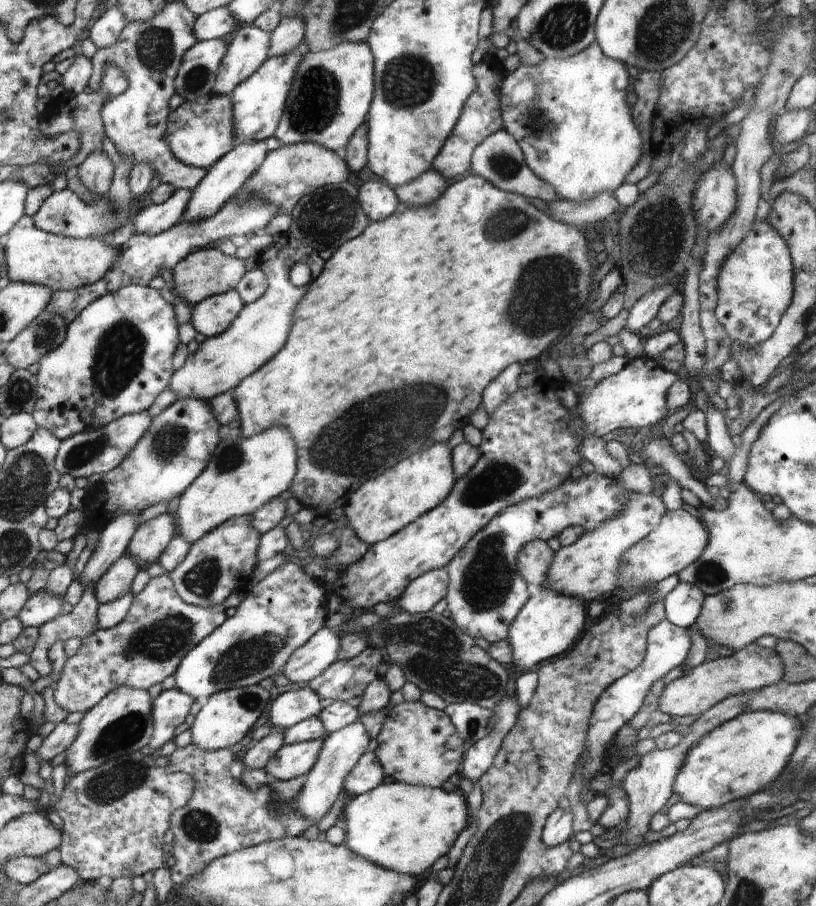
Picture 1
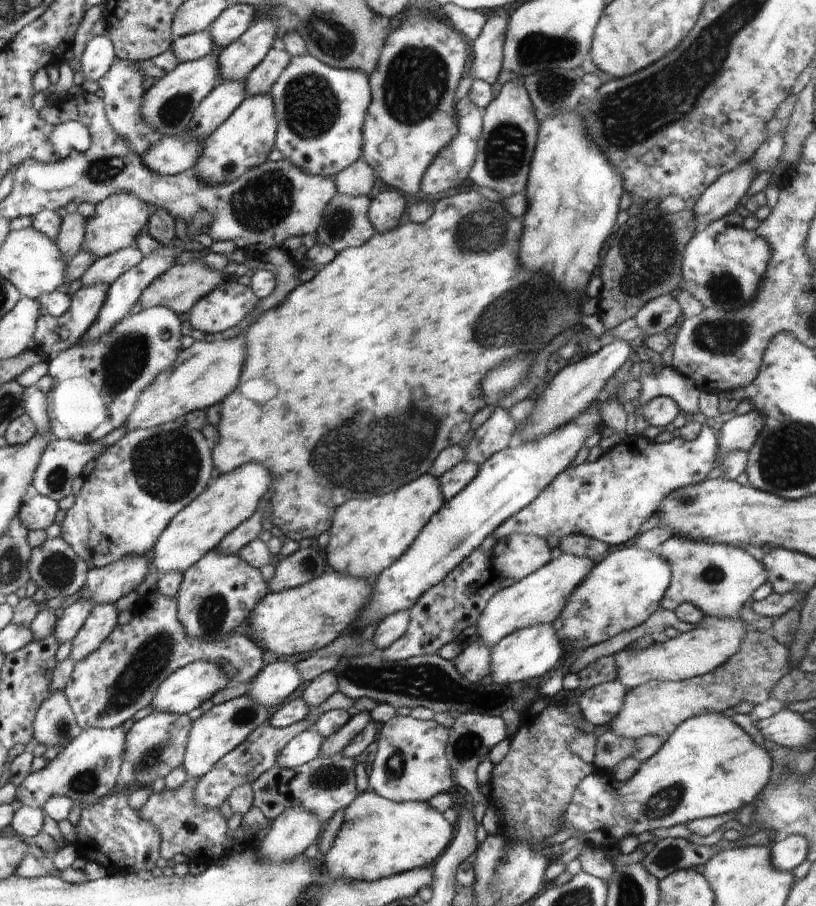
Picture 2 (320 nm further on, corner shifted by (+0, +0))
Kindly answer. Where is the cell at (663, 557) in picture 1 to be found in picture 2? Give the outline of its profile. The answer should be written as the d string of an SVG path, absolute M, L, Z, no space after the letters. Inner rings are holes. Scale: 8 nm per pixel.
M633 543L611 548L577 584L562 612L551 622L566 654L600 644L624 630L646 622L660 607L671 581L671 568L658 554L640 550Z

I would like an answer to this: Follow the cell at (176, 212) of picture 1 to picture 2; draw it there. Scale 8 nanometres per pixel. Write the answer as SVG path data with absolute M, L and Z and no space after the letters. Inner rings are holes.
M126 247L107 257L97 258L80 278L81 286L111 285L121 274L134 268L143 257L138 247Z

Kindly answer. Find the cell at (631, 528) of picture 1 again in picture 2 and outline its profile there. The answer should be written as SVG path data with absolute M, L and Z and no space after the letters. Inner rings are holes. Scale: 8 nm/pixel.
M562 553L560 557L531 572L511 586L500 589L489 598L482 614L476 621L477 636L490 649L505 636L516 631L534 627L535 625L550 625L562 612L569 596L577 589L577 584L589 576L595 562L588 557L577 557Z

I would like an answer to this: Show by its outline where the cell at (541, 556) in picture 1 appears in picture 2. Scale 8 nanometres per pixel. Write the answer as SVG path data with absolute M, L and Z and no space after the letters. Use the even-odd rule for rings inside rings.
M512 533L498 539L492 550L495 569L514 580L523 579L552 559L546 539L526 533Z

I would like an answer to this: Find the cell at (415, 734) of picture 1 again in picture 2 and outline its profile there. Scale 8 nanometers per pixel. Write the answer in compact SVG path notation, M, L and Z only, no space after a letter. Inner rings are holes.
M395 715L383 723L378 733L378 749L371 763L369 787L385 799L396 802L427 802L454 786L453 770L445 755L449 730L436 721L415 719L411 715Z

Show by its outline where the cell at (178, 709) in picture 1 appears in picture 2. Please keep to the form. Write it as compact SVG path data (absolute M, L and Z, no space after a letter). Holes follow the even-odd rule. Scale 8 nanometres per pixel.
M153 711L135 722L126 734L118 787L132 792L138 788L151 788L156 778L166 778L174 768L182 766L182 758L185 758L184 750L187 750L186 742L190 742L188 738L188 732L191 732L190 726L193 724L187 714L158 711Z

